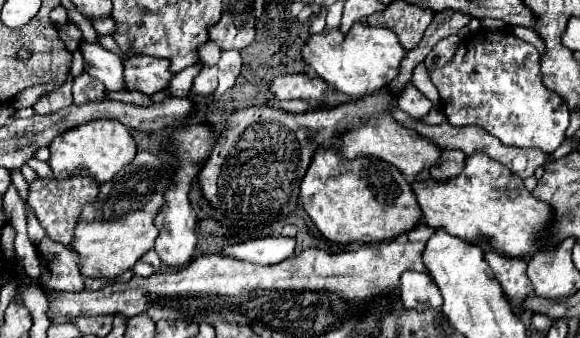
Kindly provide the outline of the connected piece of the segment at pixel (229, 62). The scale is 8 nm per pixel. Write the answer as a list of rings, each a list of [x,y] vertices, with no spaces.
[[[223,51],[217,67],[219,67],[219,85],[217,85],[217,91],[213,91],[215,99],[219,99],[235,83],[237,75],[241,71],[241,55],[239,55],[239,51]]]

